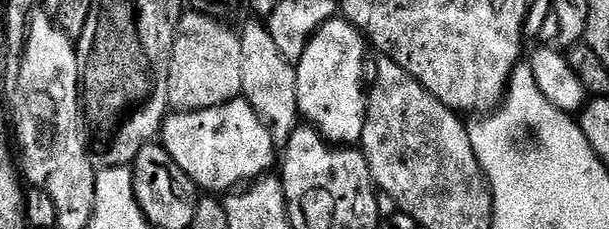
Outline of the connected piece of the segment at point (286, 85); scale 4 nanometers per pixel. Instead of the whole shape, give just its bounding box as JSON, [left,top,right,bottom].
[239,21,298,144]

